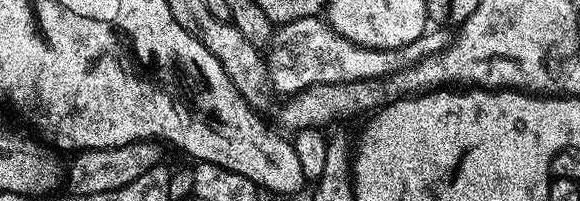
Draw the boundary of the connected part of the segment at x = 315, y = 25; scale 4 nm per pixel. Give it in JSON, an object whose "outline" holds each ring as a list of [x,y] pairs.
{"outline":[[[323,17],[299,18],[283,23],[273,33],[272,41],[266,47],[268,81],[277,95],[291,96],[318,84],[387,77],[394,70],[404,69],[420,58],[443,50],[446,45],[444,34],[443,29],[432,28],[418,36],[418,40],[405,46],[393,50],[375,50],[346,40],[339,32],[333,30]]]}

